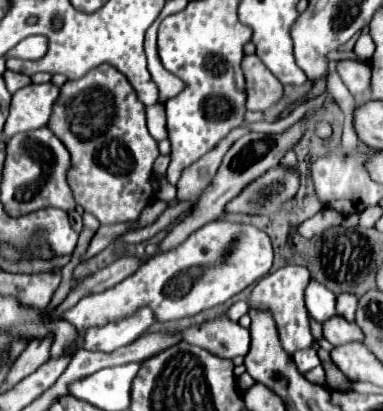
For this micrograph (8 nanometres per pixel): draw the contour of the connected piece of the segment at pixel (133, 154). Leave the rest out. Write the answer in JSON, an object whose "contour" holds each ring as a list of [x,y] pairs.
{"contour":[[[102,63],[92,71],[88,71],[88,75],[76,81],[66,81],[60,87],[58,103],[54,105],[54,113],[50,115],[48,127],[70,151],[70,171],[66,173],[66,179],[70,183],[76,203],[82,205],[84,211],[96,215],[102,225],[136,221],[142,209],[154,197],[150,177],[152,177],[152,165],[160,155],[160,151],[158,143],[146,129],[144,105],[138,101],[128,79],[120,71],[116,71],[110,63]]]}

